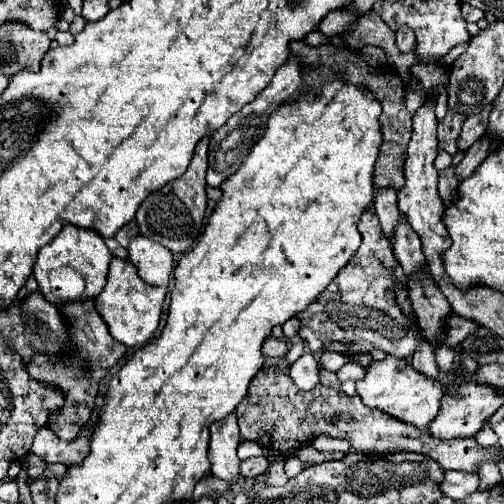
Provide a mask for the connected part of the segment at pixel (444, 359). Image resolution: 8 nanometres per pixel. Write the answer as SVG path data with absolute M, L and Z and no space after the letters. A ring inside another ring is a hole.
M449 346L435 348L435 360L437 360L437 366L441 368L441 372L449 372L451 370L453 356L455 356L455 350L449 348Z

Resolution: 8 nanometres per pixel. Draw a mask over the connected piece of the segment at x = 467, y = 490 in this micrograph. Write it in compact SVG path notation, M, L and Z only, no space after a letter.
M445 472L443 484L439 484L439 488L443 488L443 494L453 498L453 500L461 500L469 494L475 492L475 488L479 488L479 476L469 474L469 472Z

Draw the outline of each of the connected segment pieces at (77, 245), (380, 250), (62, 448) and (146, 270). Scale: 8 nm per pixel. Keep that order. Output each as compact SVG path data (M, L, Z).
M65 226L63 232L47 246L43 246L37 254L37 262L33 266L33 276L39 284L39 290L41 294L51 302L51 290L49 290L49 272L55 270L55 268L61 268L61 266L71 266L75 268L83 280L85 280L85 292L81 294L79 300L91 300L95 298L103 288L105 288L105 278L107 278L107 268L109 268L109 262L111 262L111 252L107 250L103 238L93 232L93 230L83 230L83 228L77 228L77 226Z
M363 212L359 220L359 232L363 242L355 256L345 268L341 268L341 272L323 290L323 294L319 294L319 300L311 302L307 310L299 312L299 336L315 354L337 350L351 358L351 354L367 354L379 348L391 356L407 358L419 344L421 328L415 318L407 320L407 316L403 316L399 304L395 304L395 286L391 286L393 278L403 284L407 282L407 276L399 268L391 244L379 228L379 218L375 212Z
M41 428L33 440L31 452L49 464L79 464L89 452L89 438L75 438L73 442L59 440L49 428Z
M137 236L129 244L129 260L137 268L137 274L145 284L151 286L165 286L173 272L173 254L149 240L147 236Z

